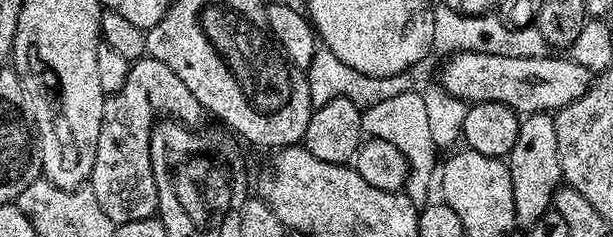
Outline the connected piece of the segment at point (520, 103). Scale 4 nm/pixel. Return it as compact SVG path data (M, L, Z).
M464 50L461 54L451 55L445 61L448 63L441 68L438 82L446 93L465 104L474 102L507 104L521 116L555 112L583 96L592 87L594 74L570 56L548 57L507 58Z

